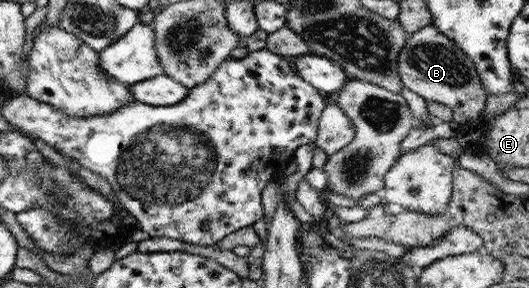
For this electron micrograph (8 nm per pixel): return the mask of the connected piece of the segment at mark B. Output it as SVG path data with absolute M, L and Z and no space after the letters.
M433 24L408 36L397 63L403 87L417 93L427 102L436 101L450 107L453 119L459 124L466 126L481 119L488 93L477 77L474 62Z

